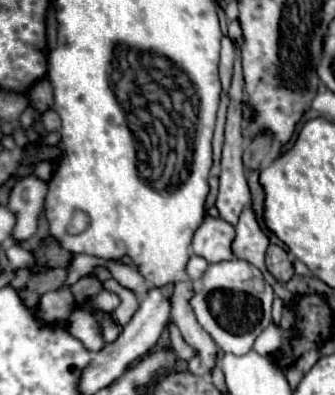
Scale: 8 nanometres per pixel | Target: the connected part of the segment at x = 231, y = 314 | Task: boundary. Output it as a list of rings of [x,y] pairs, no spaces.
[[[225,260],[211,264],[203,274],[203,288],[191,298],[199,324],[209,332],[223,352],[247,354],[257,336],[271,324],[273,288],[265,282],[263,272],[245,260]]]

